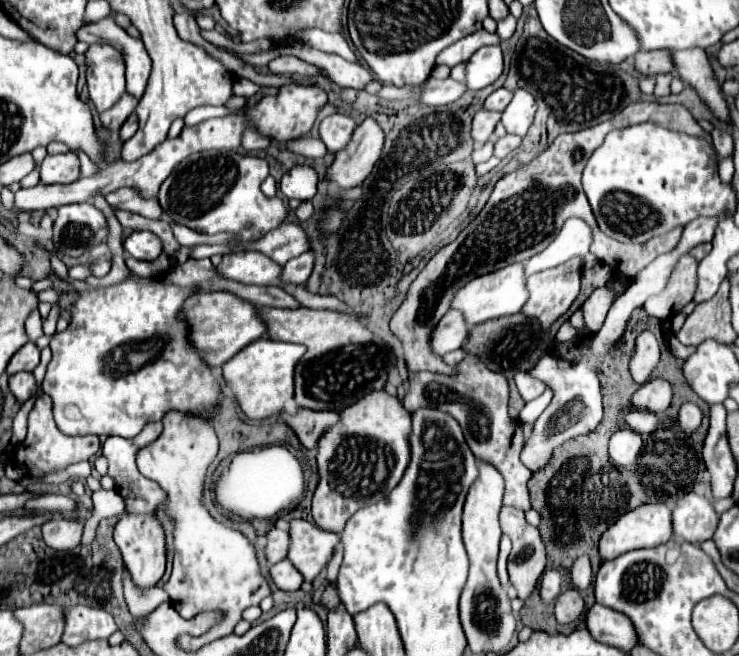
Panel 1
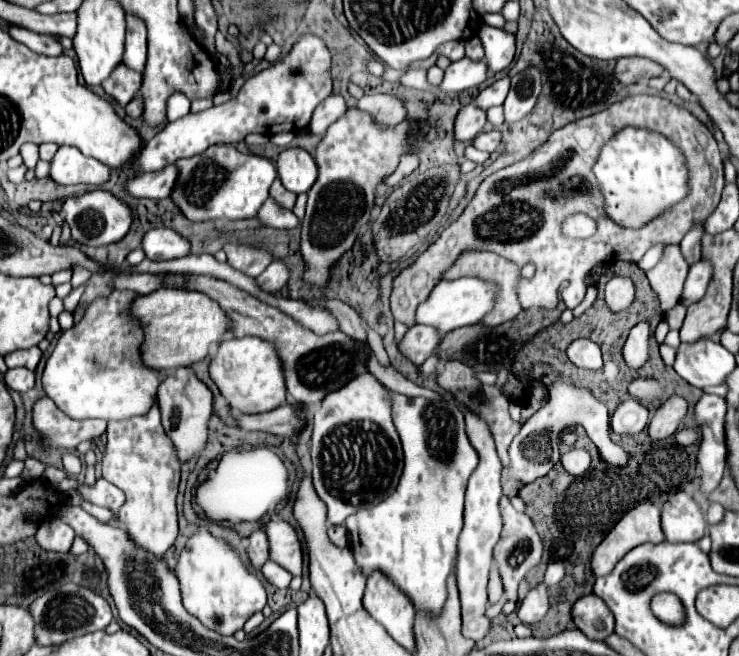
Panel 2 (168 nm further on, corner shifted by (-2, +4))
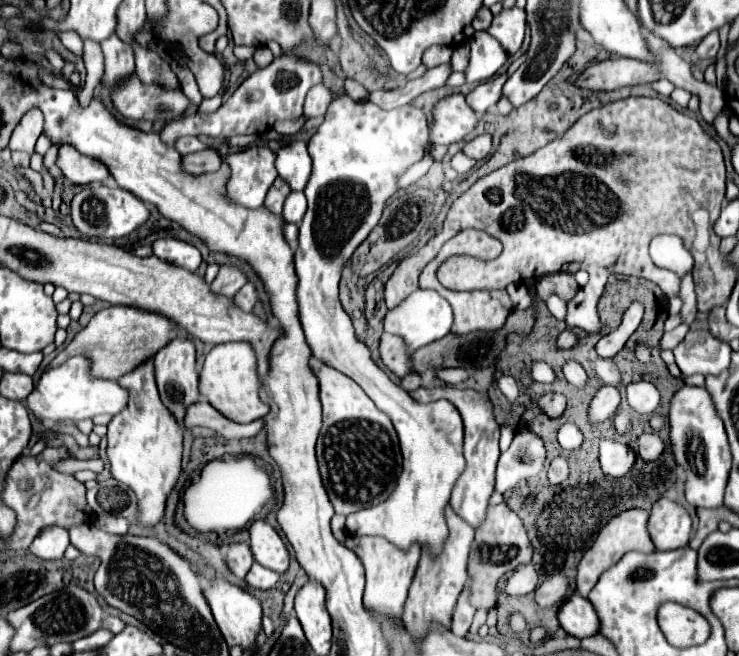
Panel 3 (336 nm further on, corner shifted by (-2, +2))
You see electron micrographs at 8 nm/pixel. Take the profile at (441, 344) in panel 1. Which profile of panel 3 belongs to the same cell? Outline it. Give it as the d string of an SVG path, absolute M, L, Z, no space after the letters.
M382 333L380 337L380 357L384 361L384 365L398 375L400 379L404 375L410 373L410 365L408 365L408 349L404 349L404 341L400 341L400 337L390 335L390 333Z

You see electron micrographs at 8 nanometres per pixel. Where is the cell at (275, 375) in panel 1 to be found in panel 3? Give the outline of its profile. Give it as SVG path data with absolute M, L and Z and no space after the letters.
M222 343L212 347L206 355L202 373L200 373L200 395L220 411L226 419L234 423L250 423L262 419L270 407L264 405L258 397L260 379L256 373L256 355L248 343Z

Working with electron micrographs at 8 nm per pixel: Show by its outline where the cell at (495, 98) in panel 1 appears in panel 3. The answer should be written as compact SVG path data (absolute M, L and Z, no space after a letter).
M498 75L486 83L480 83L478 87L474 87L468 95L466 101L468 105L476 111L476 113L486 113L488 109L492 109L500 95L502 95L502 85L506 83L506 75Z

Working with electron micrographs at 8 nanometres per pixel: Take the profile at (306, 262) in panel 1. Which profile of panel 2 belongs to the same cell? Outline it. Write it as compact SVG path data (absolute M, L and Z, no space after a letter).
M278 259L278 261L274 261L264 273L258 275L256 283L258 283L264 291L276 293L276 291L280 291L282 287L286 287L288 279L290 279L290 269L288 269L288 265L286 265L282 259Z

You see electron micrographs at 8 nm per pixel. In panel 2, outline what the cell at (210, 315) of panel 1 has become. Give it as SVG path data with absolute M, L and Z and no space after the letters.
M158 289L150 295L142 295L142 299L132 305L132 313L138 315L144 327L144 363L148 367L174 371L178 367L190 367L208 357L212 345L220 345L224 335L228 335L232 319L224 313L224 309L200 291L164 291Z

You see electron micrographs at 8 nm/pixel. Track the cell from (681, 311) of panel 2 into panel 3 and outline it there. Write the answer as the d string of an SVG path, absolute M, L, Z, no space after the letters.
M678 325L676 329L672 329L672 331L666 331L664 333L664 337L662 337L662 347L664 349L674 349L682 339L684 339L684 335L688 333L688 325Z

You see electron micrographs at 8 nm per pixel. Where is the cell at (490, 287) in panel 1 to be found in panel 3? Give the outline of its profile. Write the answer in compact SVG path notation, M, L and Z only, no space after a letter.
M430 289L414 291L400 305L396 305L394 309L388 309L384 317L384 331L402 337L408 351L416 351L436 339L442 339L444 335L450 333L450 327L452 327L450 303L444 297L440 297L436 291L430 291Z

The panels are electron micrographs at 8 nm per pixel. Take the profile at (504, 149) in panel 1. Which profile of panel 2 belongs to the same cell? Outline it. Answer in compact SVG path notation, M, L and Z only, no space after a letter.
M486 131L486 133L480 133L476 139L474 139L474 147L482 149L482 151L488 151L488 153L494 153L498 149L502 141L502 133L500 131Z

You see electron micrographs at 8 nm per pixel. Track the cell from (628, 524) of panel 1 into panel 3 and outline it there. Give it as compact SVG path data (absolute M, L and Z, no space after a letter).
M630 509L630 511L622 511L618 517L614 517L610 523L606 523L598 537L594 539L592 547L586 551L586 555L582 557L582 561L578 563L578 573L576 573L576 591L582 595L582 597L588 597L590 589L596 585L598 577L608 569L612 567L624 553L628 551L640 551L640 553L652 553L654 551L654 545L648 537L648 529L646 529L646 523L648 523L648 511L644 509Z

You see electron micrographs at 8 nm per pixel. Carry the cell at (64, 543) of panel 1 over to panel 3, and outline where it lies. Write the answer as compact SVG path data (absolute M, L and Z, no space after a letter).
M46 527L36 535L30 551L40 559L62 559L68 545L68 531L64 527Z

